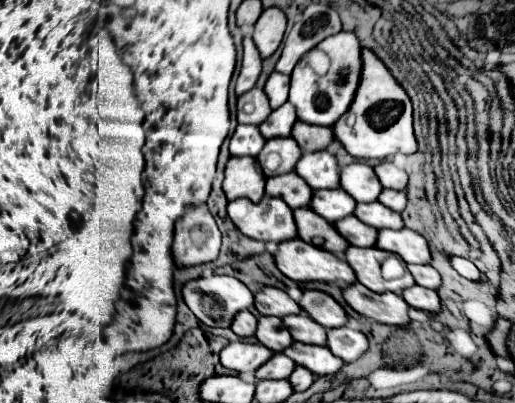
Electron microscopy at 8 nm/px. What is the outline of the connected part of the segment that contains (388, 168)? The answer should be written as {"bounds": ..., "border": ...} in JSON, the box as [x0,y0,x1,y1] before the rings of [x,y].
{"bounds":[374,162,408,190],"border":[[[382,162],[380,166],[374,168],[382,186],[392,188],[392,190],[406,190],[408,186],[408,174],[400,168],[396,168],[392,162]]]}

